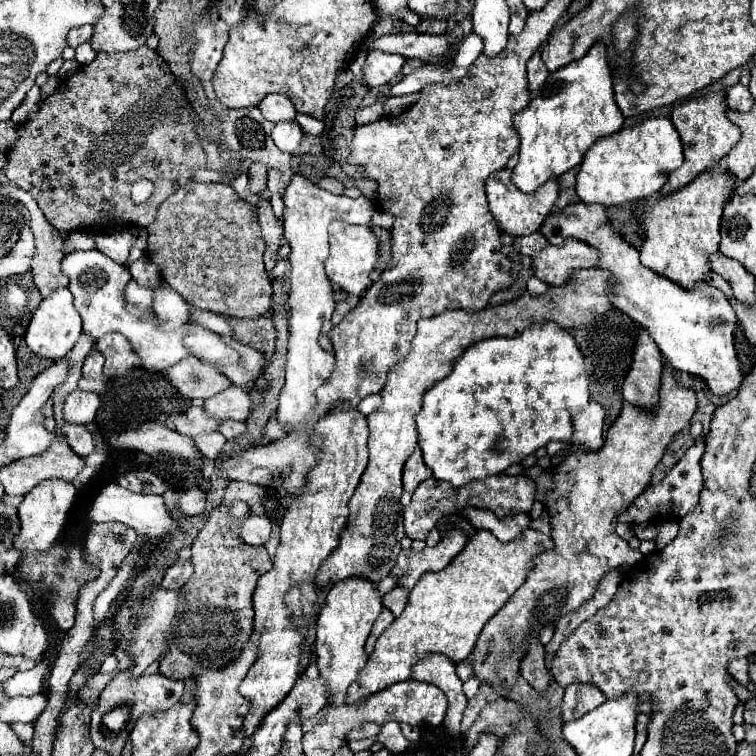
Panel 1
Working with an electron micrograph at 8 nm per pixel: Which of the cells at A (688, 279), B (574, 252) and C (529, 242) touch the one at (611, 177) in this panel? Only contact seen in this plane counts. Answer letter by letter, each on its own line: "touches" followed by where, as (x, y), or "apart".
A: touches (645, 198)
B: apart
C: apart

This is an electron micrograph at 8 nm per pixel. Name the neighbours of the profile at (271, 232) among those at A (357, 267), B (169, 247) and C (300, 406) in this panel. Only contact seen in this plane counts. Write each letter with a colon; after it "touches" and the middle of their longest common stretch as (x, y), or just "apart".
A: apart
B: touches (265, 246)
C: touches (283, 231)

